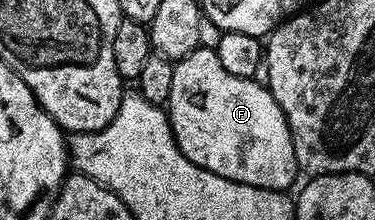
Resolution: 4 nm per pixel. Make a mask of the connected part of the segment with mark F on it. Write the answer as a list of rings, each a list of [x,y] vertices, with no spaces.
[[[198,46],[175,64],[167,113],[178,148],[191,162],[227,181],[288,191],[299,167],[283,111],[258,79],[237,78],[221,66],[214,47]]]

